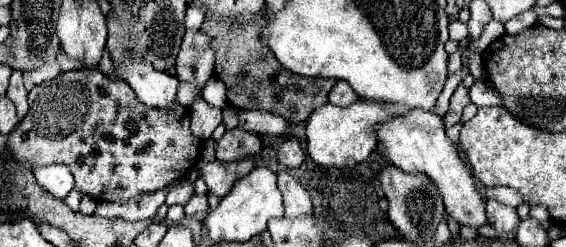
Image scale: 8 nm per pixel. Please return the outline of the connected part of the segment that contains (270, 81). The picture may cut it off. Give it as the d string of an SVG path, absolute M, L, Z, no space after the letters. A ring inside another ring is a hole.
M210 17L204 19L200 31L210 37L212 49L216 51L216 77L222 79L228 87L228 105L236 109L264 109L280 115L286 121L300 123L310 117L310 113L328 103L328 93L334 87L334 79L308 79L288 69L280 67L276 57L272 55L270 47L264 47L260 41L262 23L238 23L238 25L224 25Z

